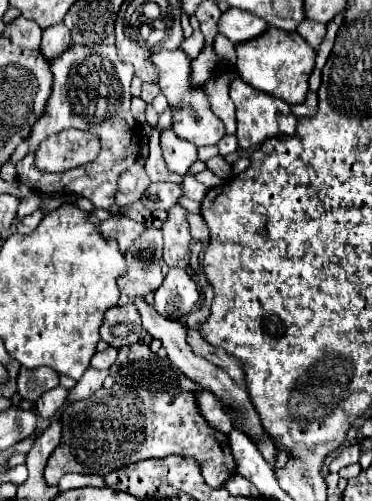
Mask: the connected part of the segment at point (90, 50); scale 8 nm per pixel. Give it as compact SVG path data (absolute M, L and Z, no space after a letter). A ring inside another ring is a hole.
M72 45L50 65L54 83L52 95L46 103L44 115L34 123L30 133L30 151L16 163L18 181L28 185L36 193L80 193L90 199L96 209L110 209L118 189L118 175L132 167L138 157L140 145L140 127L130 111L130 81L134 77L132 65L126 65L118 59L116 47L108 45ZM62 129L86 129L96 133L102 139L100 155L76 169L64 173L44 173L34 165L34 151L38 145Z

